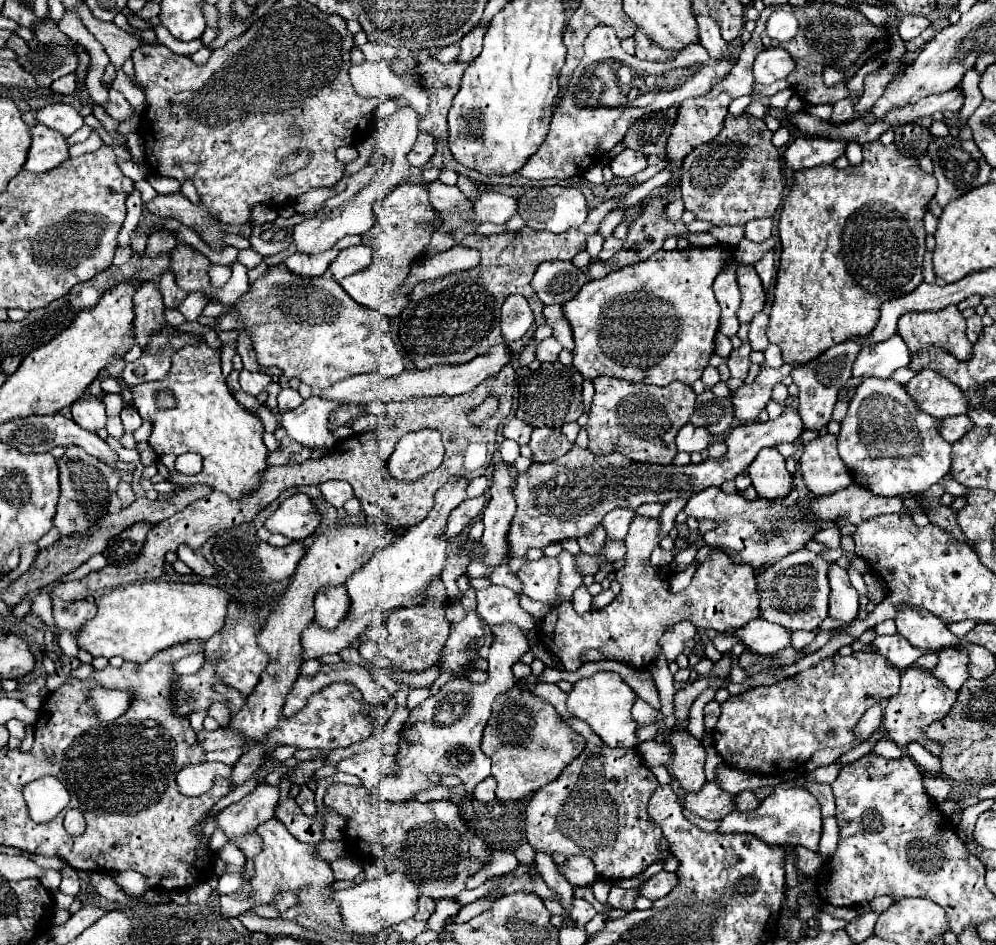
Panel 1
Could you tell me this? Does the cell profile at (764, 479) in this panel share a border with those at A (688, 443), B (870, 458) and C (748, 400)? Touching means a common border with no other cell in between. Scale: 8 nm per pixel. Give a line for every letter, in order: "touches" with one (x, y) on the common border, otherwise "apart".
A: apart
B: apart
C: apart

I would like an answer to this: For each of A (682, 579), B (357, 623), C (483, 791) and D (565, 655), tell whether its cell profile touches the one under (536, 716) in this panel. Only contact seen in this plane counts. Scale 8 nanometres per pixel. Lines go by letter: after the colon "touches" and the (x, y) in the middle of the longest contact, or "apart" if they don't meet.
A: apart
B: apart
C: touches (495, 785)
D: apart

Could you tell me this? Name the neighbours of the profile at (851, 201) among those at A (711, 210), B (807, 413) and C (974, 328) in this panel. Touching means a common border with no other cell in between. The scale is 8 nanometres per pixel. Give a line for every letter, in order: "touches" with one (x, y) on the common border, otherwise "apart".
A: touches (783, 199)
B: touches (823, 352)
C: apart

